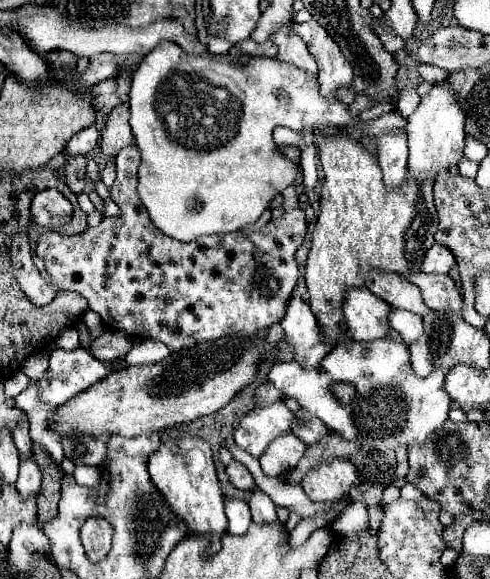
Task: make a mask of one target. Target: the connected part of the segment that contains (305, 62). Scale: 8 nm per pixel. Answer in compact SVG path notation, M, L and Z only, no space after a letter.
M293 18L287 20L287 24L279 26L279 28L271 34L271 40L273 40L273 42L277 44L277 48L279 48L277 60L295 64L295 66L299 66L301 70L311 72L313 76L317 76L315 58L311 58L311 54L309 54L309 50L307 50L307 44L293 32L291 26L293 26Z

